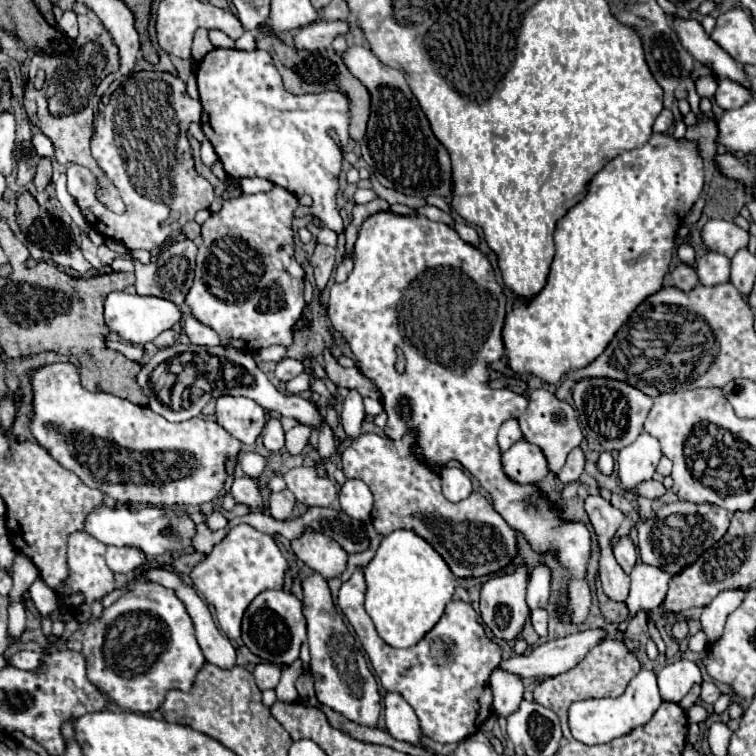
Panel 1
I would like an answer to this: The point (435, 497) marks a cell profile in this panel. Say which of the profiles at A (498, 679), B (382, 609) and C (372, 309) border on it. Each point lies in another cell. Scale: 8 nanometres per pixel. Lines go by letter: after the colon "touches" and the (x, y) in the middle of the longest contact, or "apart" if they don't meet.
A: apart
B: touches (429, 544)
C: touches (502, 518)

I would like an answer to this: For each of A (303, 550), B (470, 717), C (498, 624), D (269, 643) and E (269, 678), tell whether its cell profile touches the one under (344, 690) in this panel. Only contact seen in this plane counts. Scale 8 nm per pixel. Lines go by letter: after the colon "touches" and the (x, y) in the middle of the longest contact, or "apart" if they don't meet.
A: touches (320, 574)
B: touches (355, 636)
C: apart
D: touches (305, 622)
E: apart

